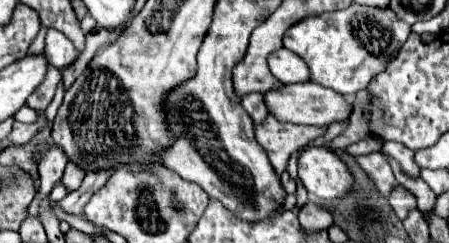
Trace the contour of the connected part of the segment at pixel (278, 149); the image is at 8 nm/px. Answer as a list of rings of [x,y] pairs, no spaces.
[[[272,114],[256,124],[256,140],[266,150],[272,166],[276,168],[276,174],[282,174],[286,170],[286,162],[292,152],[322,136],[324,132],[326,128],[280,122]]]

